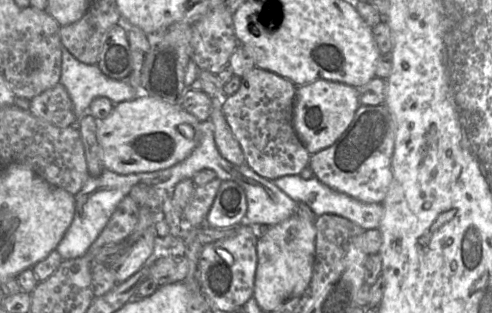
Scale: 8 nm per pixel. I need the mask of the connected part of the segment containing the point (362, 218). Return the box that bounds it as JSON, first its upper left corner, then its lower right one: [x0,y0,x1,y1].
[273,175,383,231]

